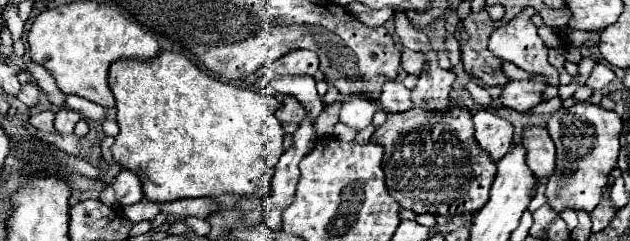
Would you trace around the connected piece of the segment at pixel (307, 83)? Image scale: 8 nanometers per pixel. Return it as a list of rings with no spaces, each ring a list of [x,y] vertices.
[[[266,75],[258,81],[258,87],[266,87],[266,85],[270,85],[276,93],[296,97],[298,103],[306,109],[306,115],[310,121],[314,121],[320,115],[320,111],[324,109],[324,103],[316,93],[316,81],[308,75],[304,75],[304,77]]]

